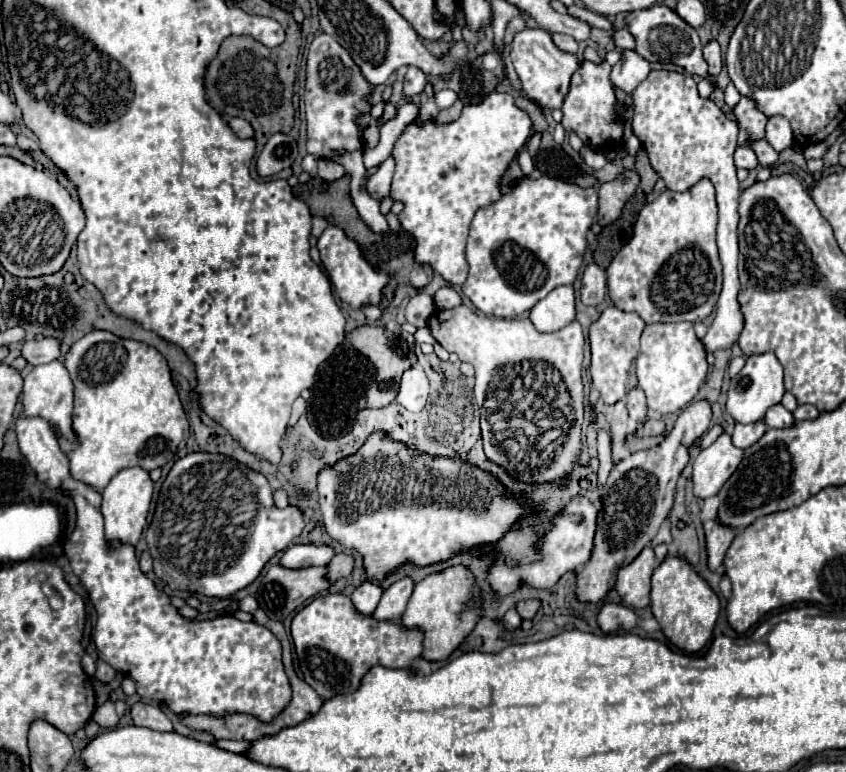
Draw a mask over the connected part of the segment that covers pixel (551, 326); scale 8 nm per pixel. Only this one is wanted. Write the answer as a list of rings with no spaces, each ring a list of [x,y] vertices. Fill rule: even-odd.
[[[561,285],[543,297],[529,313],[537,331],[559,331],[575,319],[575,297],[571,285]]]

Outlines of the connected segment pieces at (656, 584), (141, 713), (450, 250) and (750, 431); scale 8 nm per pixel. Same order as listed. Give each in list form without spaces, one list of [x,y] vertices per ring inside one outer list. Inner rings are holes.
[[[681,557],[663,561],[653,573],[651,587],[651,609],[665,637],[685,653],[699,653],[713,635],[713,627],[719,615],[717,593]]]
[[[137,701],[131,705],[131,719],[139,727],[149,727],[153,731],[173,731],[171,721],[165,717],[165,713],[151,703]]]
[[[491,93],[479,105],[467,105],[461,117],[449,125],[435,125],[427,121],[423,125],[411,123],[393,147],[393,157],[397,161],[391,197],[403,201],[405,209],[399,213],[399,221],[407,233],[415,237],[415,259],[419,263],[431,265],[447,283],[463,285],[467,279],[469,265],[465,261],[465,243],[469,225],[479,207],[487,207],[501,197],[499,179],[517,157],[519,149],[531,137],[531,119],[527,113],[515,107],[513,97],[507,93]]]
[[[759,421],[759,423],[749,423],[749,425],[741,425],[737,423],[735,425],[735,431],[733,431],[733,445],[739,447],[739,449],[747,449],[751,447],[753,443],[757,443],[765,433],[765,423]]]

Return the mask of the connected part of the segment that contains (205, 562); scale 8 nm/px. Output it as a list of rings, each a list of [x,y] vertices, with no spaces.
[[[189,453],[175,461],[167,479],[163,481],[145,541],[153,557],[155,575],[163,579],[171,589],[201,593],[205,597],[229,597],[253,583],[263,565],[275,553],[287,549],[301,531],[301,511],[293,505],[277,509],[273,505],[273,491],[269,481],[261,473],[225,455]]]

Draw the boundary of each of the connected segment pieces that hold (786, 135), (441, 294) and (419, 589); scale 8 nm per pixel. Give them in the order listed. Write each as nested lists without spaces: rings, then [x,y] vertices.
[[[771,117],[767,121],[767,133],[765,133],[767,143],[775,149],[775,151],[785,151],[793,145],[793,133],[791,133],[791,125],[787,119],[783,117]]]
[[[441,287],[434,295],[434,304],[437,309],[451,309],[461,305],[461,297],[453,287]]]
[[[457,565],[445,569],[443,573],[429,575],[427,579],[415,585],[413,595],[407,603],[407,611],[401,617],[401,625],[423,633],[423,653],[421,653],[423,659],[443,661],[473,631],[473,627],[479,621],[479,609],[481,609],[481,591],[475,585],[469,569]]]

